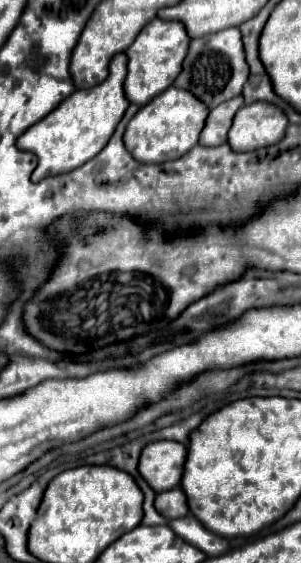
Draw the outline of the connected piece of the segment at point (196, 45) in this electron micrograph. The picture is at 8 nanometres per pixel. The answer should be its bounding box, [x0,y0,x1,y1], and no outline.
[173,28,249,110]

